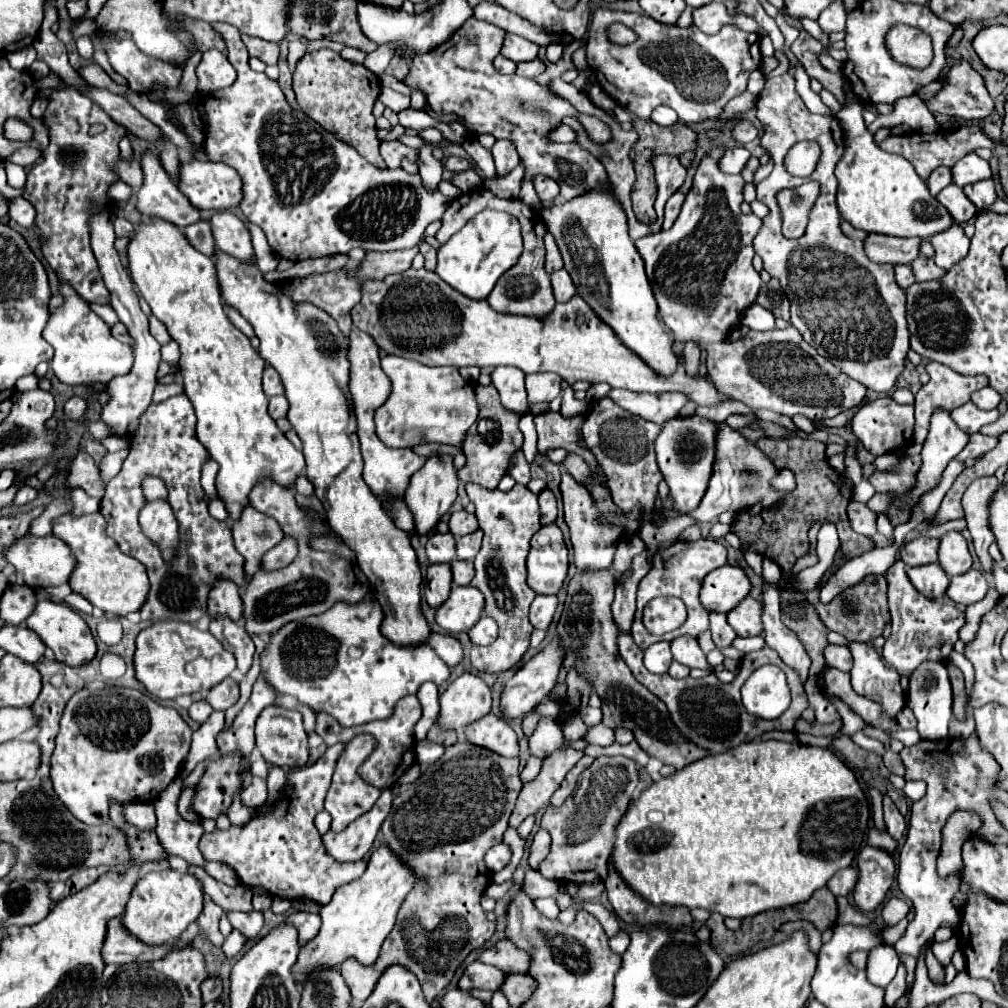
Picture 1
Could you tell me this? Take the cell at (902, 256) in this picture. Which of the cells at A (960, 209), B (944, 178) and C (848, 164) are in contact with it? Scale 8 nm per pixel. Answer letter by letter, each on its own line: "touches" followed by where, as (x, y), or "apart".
A: apart
B: apart
C: touches (894, 236)

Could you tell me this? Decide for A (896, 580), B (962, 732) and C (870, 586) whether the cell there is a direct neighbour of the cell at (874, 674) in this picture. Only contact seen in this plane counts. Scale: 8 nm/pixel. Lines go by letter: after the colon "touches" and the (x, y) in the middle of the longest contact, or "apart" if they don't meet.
A: touches (888, 665)
B: apart
C: touches (861, 641)

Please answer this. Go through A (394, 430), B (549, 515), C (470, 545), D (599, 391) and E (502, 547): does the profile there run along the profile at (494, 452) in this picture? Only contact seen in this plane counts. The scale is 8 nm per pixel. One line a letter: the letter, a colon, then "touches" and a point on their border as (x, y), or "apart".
A: touches (477, 415)
B: apart
C: apart
D: apart
E: touches (481, 485)

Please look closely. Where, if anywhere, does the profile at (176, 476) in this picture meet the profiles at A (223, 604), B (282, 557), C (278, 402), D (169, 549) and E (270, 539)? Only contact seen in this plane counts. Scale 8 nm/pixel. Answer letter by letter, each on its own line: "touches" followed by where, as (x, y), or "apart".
A: touches (212, 586)
B: apart
C: apart
D: touches (153, 541)
E: touches (238, 553)

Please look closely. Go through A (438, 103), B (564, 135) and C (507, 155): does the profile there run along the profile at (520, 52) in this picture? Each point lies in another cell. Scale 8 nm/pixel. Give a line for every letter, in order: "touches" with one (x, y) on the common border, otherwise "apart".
A: touches (502, 42)
B: apart
C: apart

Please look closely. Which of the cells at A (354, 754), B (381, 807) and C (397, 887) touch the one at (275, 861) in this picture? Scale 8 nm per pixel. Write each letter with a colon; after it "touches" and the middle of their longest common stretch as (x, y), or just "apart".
A: touches (331, 776)
B: touches (334, 857)
C: touches (346, 883)

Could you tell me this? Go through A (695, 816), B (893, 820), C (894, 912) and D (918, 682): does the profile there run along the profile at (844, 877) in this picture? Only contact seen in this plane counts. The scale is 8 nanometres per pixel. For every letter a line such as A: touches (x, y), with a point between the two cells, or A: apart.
A: touches (837, 872)
B: apart
C: apart
D: apart

